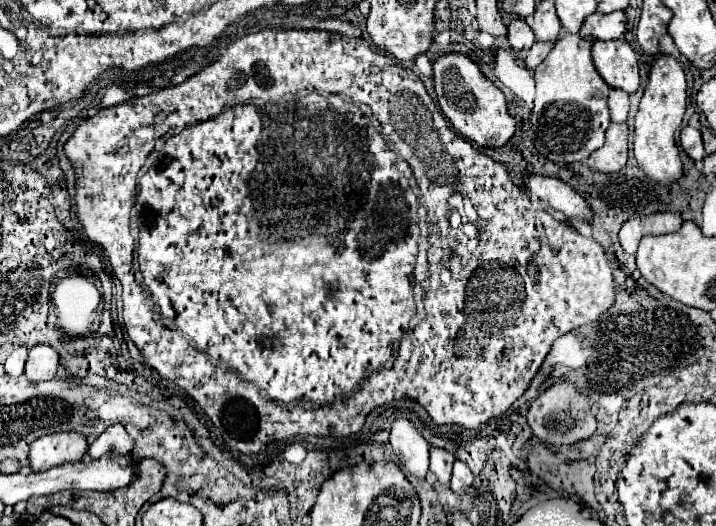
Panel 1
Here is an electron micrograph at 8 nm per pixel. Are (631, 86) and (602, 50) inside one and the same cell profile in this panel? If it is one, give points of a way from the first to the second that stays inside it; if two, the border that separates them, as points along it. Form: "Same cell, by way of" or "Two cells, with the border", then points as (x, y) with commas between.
Same cell, by way of (630, 80)

